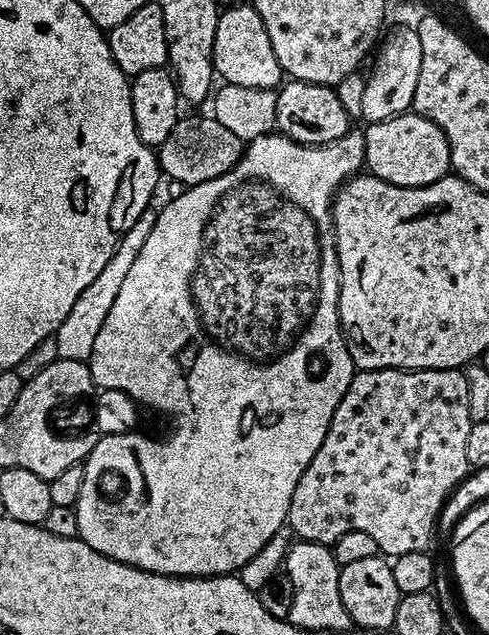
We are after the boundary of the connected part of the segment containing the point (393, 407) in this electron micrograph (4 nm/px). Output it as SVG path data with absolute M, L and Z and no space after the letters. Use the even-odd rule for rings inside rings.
M462 368L457 369L365 369L356 372L355 378L349 383L341 403L337 403L337 411L333 411L333 419L329 423L329 431L309 467L305 467L305 475L297 483L297 491L293 491L293 499L289 507L287 525L296 538L304 541L316 541L328 547L345 531L365 531L376 541L379 553L394 559L401 555L409 555L413 551L424 551L435 537L440 513L448 498L455 492L460 482L468 476L469 466L466 461L465 447L472 425L469 411L469 383L467 374Z

